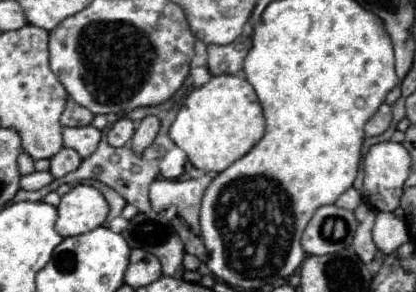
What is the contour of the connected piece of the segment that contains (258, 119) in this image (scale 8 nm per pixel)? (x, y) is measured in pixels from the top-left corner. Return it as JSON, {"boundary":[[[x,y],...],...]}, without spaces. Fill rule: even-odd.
{"boundary":[[[219,75],[211,77],[209,83],[197,87],[185,99],[177,119],[169,129],[169,137],[181,147],[189,161],[205,173],[221,173],[231,163],[241,159],[251,147],[265,135],[265,117],[261,103],[241,75]]]}

